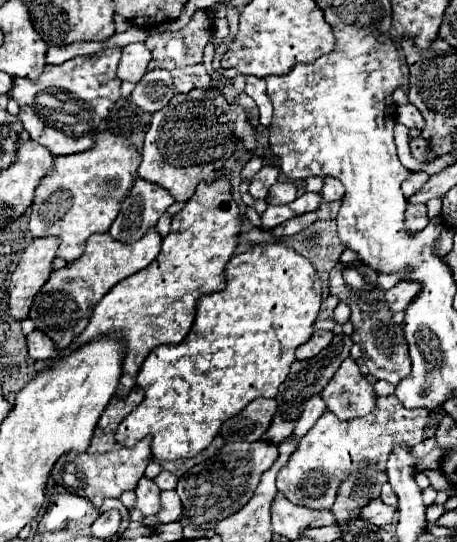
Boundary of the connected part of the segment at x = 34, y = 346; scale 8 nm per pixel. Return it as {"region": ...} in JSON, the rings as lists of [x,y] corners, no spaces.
{"region":[[[34,330],[28,334],[28,352],[34,360],[50,360],[50,356],[56,356],[56,346],[44,332]]]}

